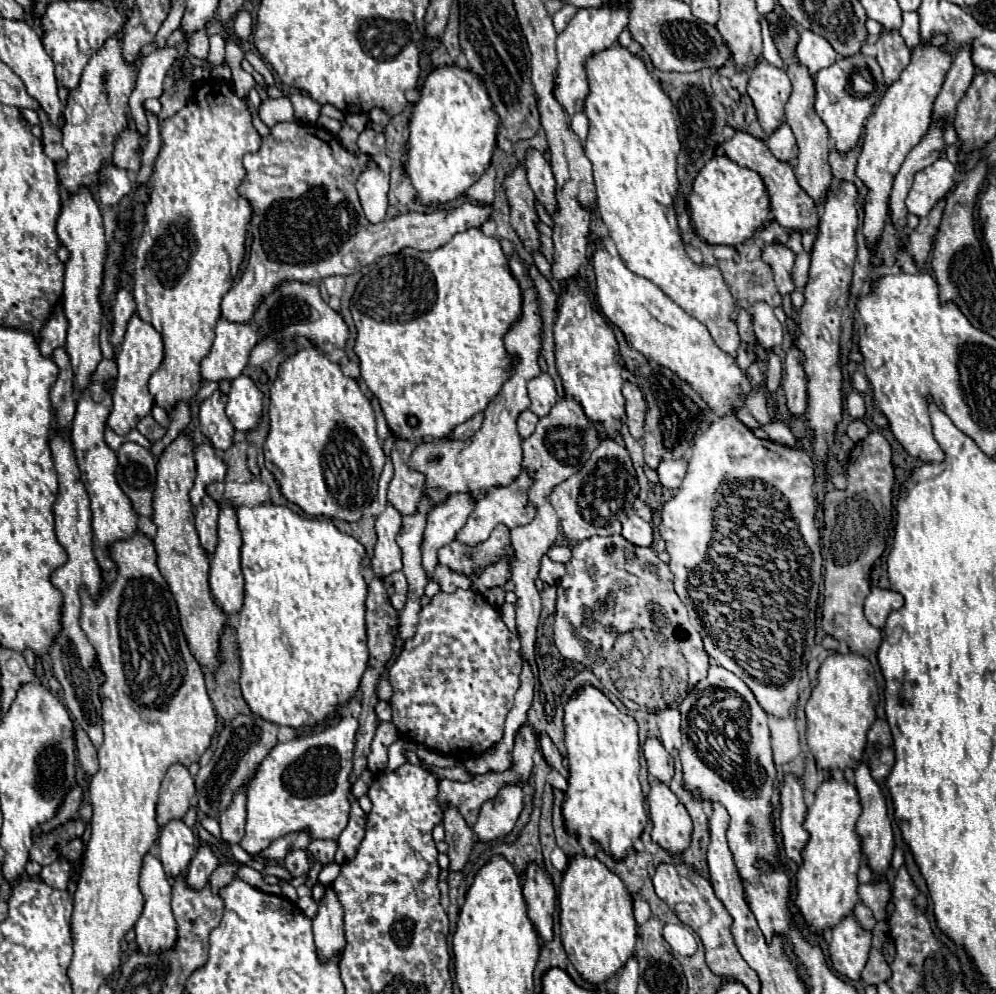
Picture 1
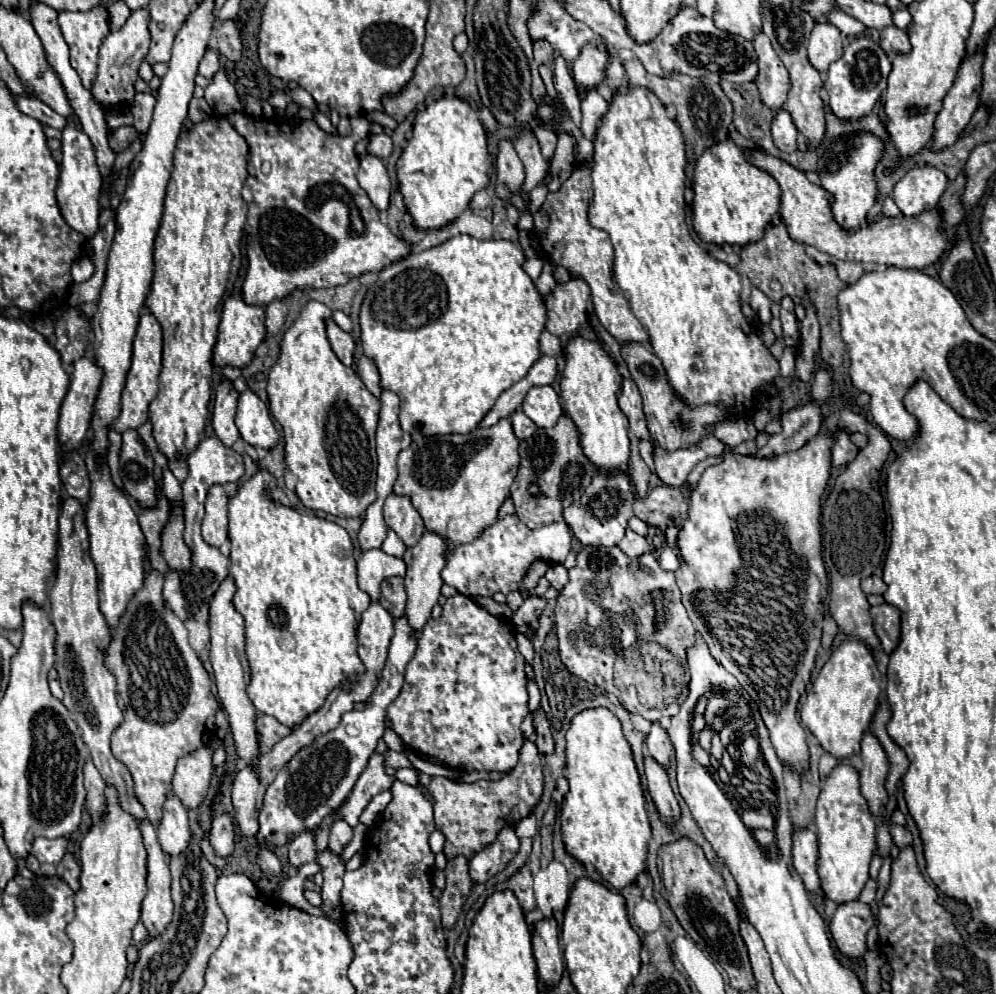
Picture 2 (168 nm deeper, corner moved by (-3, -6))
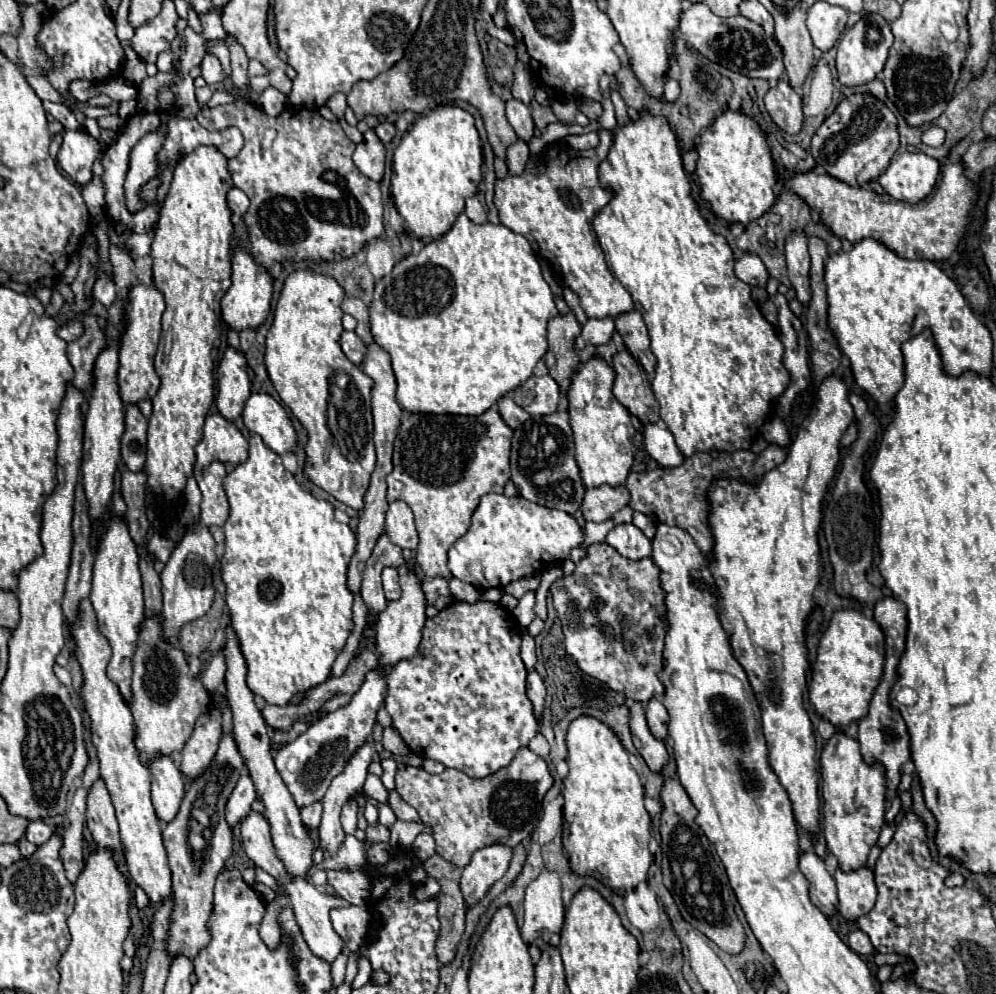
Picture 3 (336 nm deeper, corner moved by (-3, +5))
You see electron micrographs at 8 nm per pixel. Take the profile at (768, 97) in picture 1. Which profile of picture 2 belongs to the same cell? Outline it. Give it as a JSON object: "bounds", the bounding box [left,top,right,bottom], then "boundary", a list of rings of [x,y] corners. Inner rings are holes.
{"bounds":[753,32,791,112],"boundary":[[[763,32],[755,36],[753,46],[757,52],[757,64],[759,64],[759,74],[755,78],[755,84],[759,90],[761,102],[773,112],[779,112],[785,106],[787,92],[791,88],[789,72],[783,66],[783,62],[777,58],[775,50],[771,48],[771,42]]]}

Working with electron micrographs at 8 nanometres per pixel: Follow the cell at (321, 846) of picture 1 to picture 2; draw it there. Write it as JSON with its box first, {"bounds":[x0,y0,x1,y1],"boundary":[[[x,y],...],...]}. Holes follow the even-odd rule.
{"bounds":[329,820,353,854],"boundary":[[[337,820],[333,826],[331,826],[331,832],[329,832],[329,850],[333,854],[341,854],[343,848],[351,842],[351,836],[353,836],[353,828],[345,822],[345,820]]]}

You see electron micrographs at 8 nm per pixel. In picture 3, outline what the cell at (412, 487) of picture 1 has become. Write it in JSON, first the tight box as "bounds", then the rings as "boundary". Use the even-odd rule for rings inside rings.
{"bounds":[385,501,419,549],"boundary":[[[395,501],[389,505],[385,515],[385,533],[391,543],[399,545],[401,549],[417,549],[419,537],[415,531],[415,519],[407,503]]]}

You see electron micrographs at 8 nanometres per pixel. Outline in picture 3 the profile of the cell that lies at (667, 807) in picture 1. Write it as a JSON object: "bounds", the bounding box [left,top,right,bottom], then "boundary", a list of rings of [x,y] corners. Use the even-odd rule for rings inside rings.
{"bounds":[631,703,667,771],"boundary":[[[641,703],[631,705],[631,735],[633,735],[633,745],[653,771],[661,771],[661,767],[667,763],[667,749],[661,739],[655,739],[653,733],[647,727],[645,721],[645,711]]]}

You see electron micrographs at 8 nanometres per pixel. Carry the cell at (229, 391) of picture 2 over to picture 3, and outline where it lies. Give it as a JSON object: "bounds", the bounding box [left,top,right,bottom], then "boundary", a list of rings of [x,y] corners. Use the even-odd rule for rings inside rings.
{"bounds":[217,347,251,421],"boundary":[[[229,347],[217,369],[217,409],[229,421],[243,413],[245,401],[251,395],[245,353]]]}

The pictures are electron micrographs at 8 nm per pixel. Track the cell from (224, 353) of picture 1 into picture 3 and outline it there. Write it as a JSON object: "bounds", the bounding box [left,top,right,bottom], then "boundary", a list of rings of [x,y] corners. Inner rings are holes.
{"bounds":[221,247,273,331],"boundary":[[[237,247],[237,249],[233,251],[231,267],[233,267],[233,277],[231,277],[233,283],[231,283],[229,291],[227,291],[227,293],[223,295],[223,299],[221,299],[221,313],[223,313],[223,319],[225,319],[225,323],[227,323],[231,329],[235,329],[235,331],[257,329],[257,327],[265,321],[265,317],[267,317],[267,313],[269,313],[269,309],[271,309],[271,293],[273,293],[271,283],[273,283],[273,279],[271,279],[271,275],[269,275],[269,271],[267,271],[265,267],[261,267],[261,265],[255,261],[255,257],[253,257],[249,251],[241,249],[241,247]]]}

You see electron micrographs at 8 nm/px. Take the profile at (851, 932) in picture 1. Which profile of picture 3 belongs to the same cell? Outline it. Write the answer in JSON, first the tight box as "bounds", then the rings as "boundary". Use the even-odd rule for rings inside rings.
{"bounds":[835,865,877,919],"boundary":[[[863,865],[853,871],[843,871],[837,867],[835,885],[839,895],[839,913],[845,919],[857,919],[863,913],[869,913],[877,899],[877,887],[873,879],[873,871]]]}

